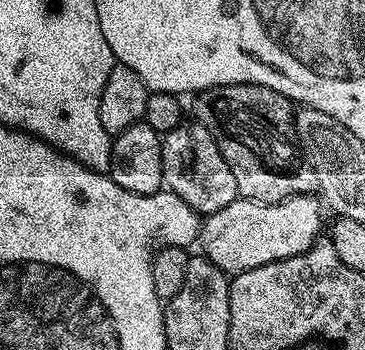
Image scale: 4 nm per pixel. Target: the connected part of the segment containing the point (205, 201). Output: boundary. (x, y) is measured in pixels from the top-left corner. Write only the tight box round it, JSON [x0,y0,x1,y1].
[161,122,238,217]

